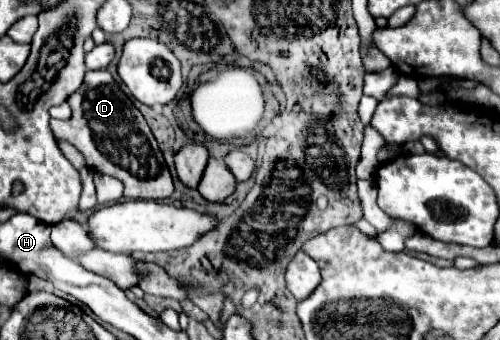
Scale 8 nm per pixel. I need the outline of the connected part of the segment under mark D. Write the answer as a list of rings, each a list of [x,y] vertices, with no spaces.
[[[108,70],[86,72],[82,86],[68,98],[68,104],[72,108],[70,120],[50,120],[56,140],[68,140],[74,144],[82,152],[90,170],[120,180],[128,200],[172,196],[172,176],[146,120],[120,90]]]

